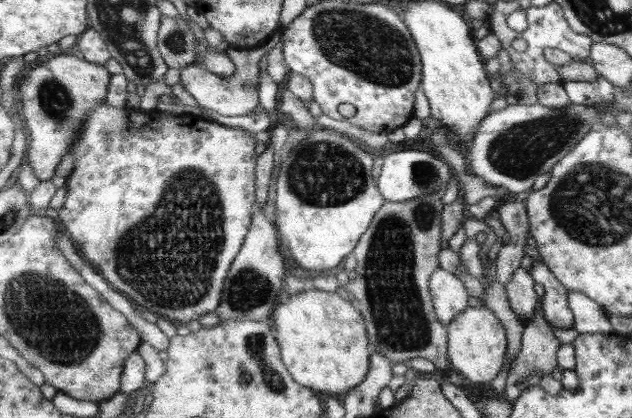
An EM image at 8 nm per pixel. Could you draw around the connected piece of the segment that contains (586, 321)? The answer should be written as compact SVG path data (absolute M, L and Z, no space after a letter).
M568 291L568 304L574 317L572 329L575 329L579 334L616 334L606 311L584 293Z

